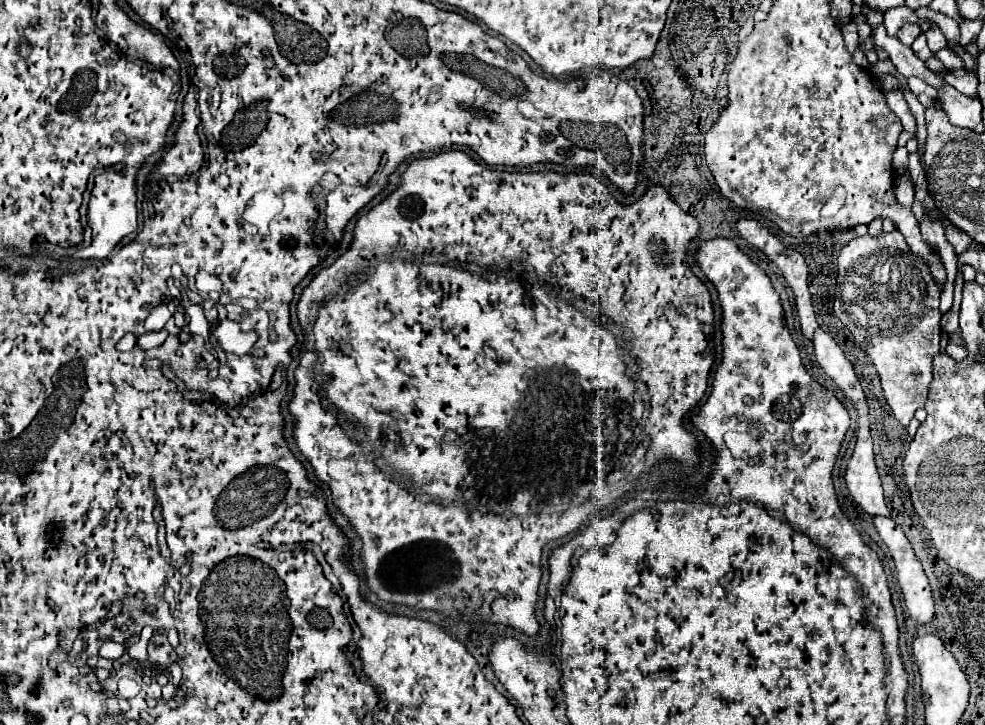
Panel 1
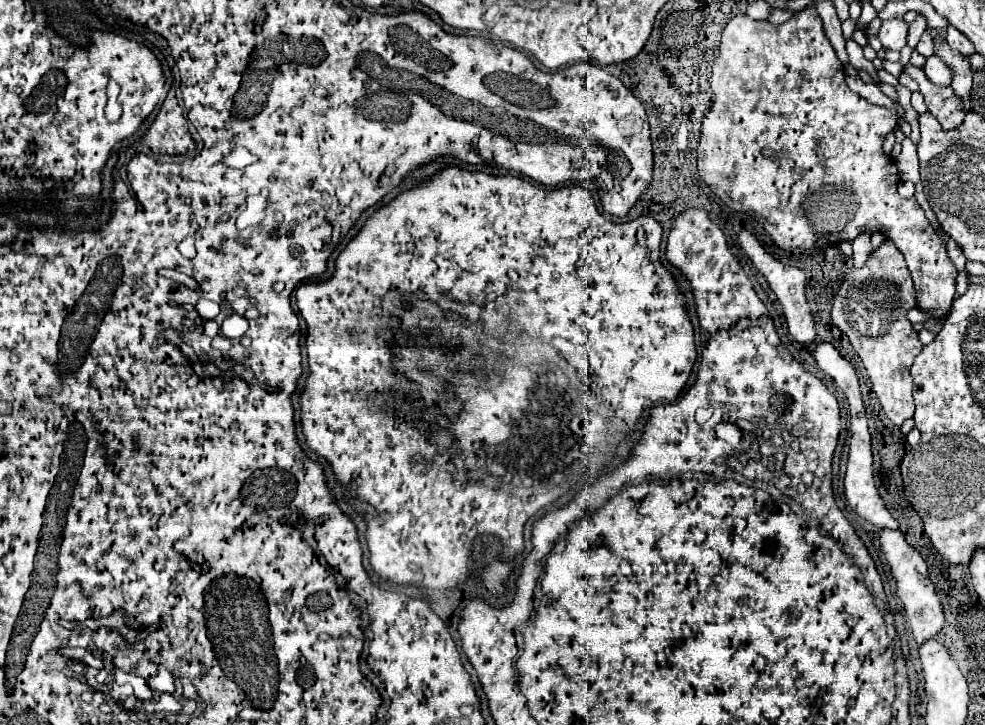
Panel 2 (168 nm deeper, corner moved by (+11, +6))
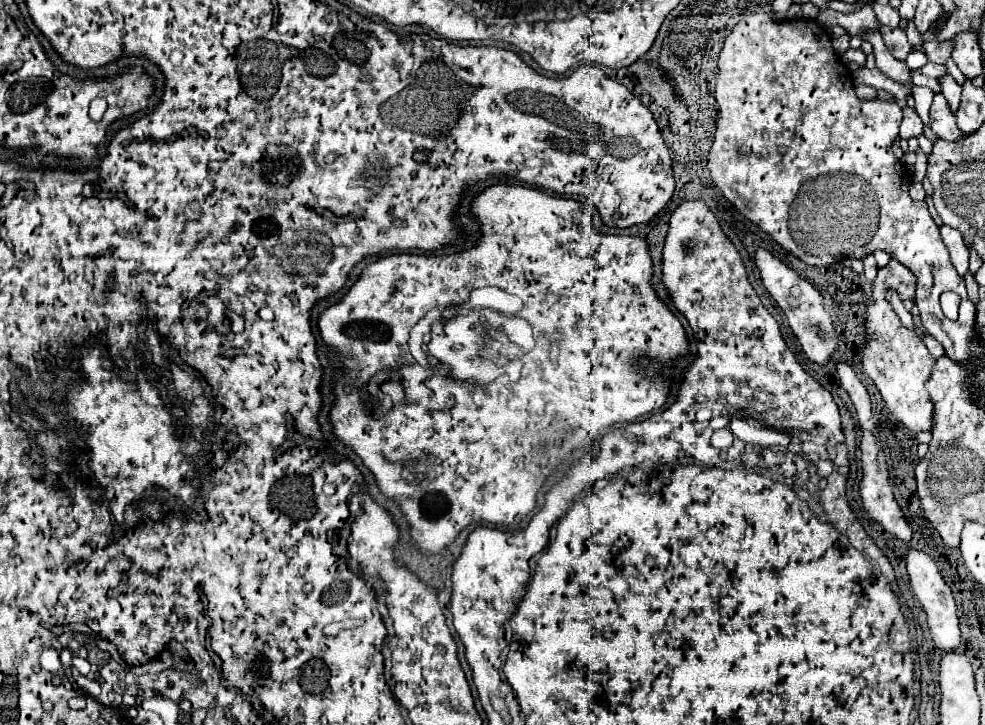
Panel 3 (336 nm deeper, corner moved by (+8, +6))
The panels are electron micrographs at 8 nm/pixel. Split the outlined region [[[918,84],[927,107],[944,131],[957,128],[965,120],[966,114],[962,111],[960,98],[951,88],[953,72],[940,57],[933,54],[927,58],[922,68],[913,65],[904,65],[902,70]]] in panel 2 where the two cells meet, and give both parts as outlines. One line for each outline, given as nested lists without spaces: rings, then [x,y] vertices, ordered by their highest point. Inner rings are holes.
[[[933,54],[927,58],[923,72],[929,79],[930,83],[938,85],[938,87],[949,87],[953,80],[953,72],[948,65],[940,57]]]
[[[904,65],[902,70],[908,73],[910,77],[918,84],[918,91],[921,91],[927,107],[927,112],[931,113],[944,131],[957,128],[965,120],[966,114],[962,111],[960,98],[953,92],[951,86],[938,87],[930,83],[923,72],[923,68],[913,67],[913,65]]]

